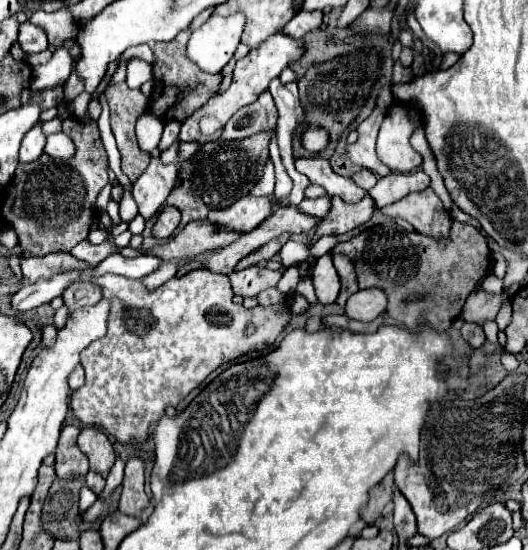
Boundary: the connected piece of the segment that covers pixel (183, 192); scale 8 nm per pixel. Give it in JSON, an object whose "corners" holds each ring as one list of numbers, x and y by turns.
{"corners":[[262,131,262,133,250,135,240,141,210,141,210,143,200,145,198,153,192,159,182,161,184,165,198,163,198,167,196,167,198,173,180,171,180,177,178,177,180,181,170,191,170,195,164,203,164,205,172,205,172,207,180,209,180,213,182,213,180,227,184,227,188,221,194,221,194,219,206,219,206,215,210,211,226,209,240,197,248,195,250,189,262,177,262,169,270,157,268,145,270,145,272,137,274,137,274,131]]}

